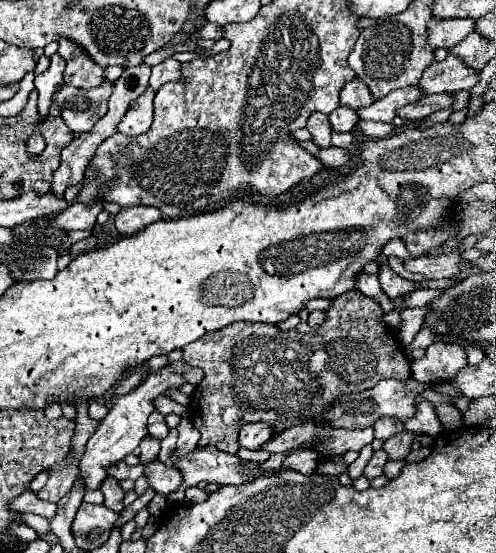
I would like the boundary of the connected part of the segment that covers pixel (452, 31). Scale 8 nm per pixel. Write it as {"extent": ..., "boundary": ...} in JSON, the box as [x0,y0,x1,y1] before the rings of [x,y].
{"extent":[429,17,475,51],"boundary":[[[433,17],[431,25],[429,25],[429,45],[433,45],[435,49],[447,49],[447,51],[451,51],[473,29],[475,29],[475,21],[473,19],[439,21],[439,19]]]}

